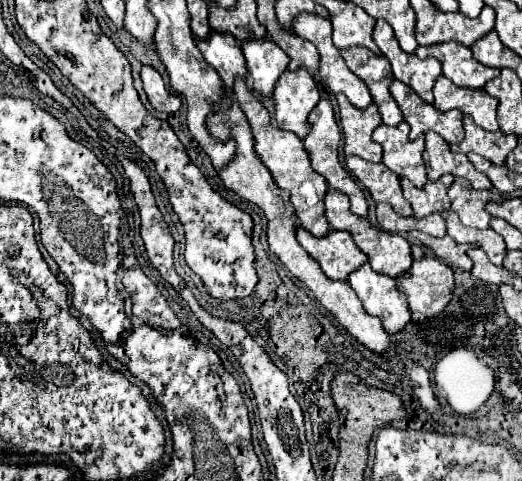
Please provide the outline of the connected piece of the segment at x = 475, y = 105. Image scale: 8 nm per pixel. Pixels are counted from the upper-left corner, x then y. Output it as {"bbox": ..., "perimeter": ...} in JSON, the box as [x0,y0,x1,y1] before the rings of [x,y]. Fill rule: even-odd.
{"bbox":[433,76,499,132],"perimeter":[[[439,76],[435,80],[433,94],[435,94],[433,104],[435,104],[437,110],[445,112],[445,110],[457,108],[463,114],[471,116],[477,126],[481,126],[485,130],[491,130],[491,132],[499,130],[497,100],[493,96],[489,96],[483,88],[477,88],[477,90],[459,88],[449,78]]]}

